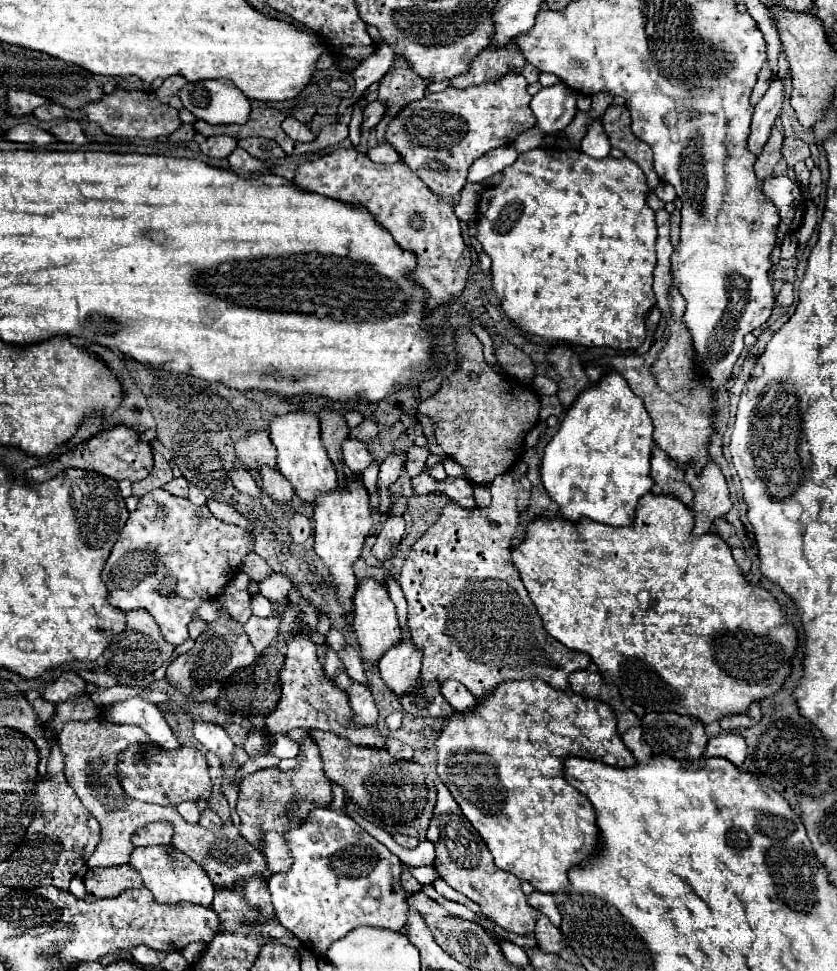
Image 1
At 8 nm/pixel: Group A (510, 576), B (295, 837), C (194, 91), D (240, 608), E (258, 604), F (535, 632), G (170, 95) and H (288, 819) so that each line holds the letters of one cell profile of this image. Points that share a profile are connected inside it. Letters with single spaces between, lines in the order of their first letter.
A F
B
C
D
E
G
H

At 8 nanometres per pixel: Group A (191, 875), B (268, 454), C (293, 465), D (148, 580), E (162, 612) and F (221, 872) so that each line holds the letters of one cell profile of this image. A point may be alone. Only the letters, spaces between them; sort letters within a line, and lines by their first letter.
A
B
C
D E
F

